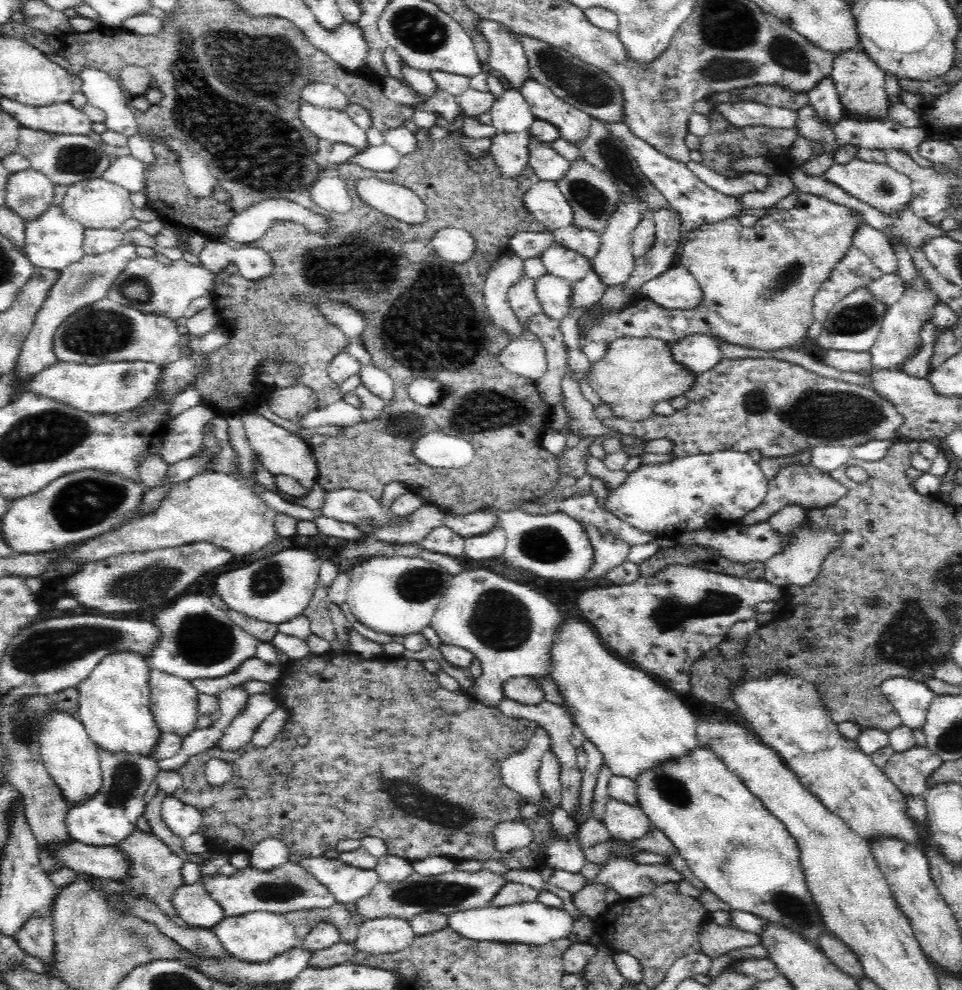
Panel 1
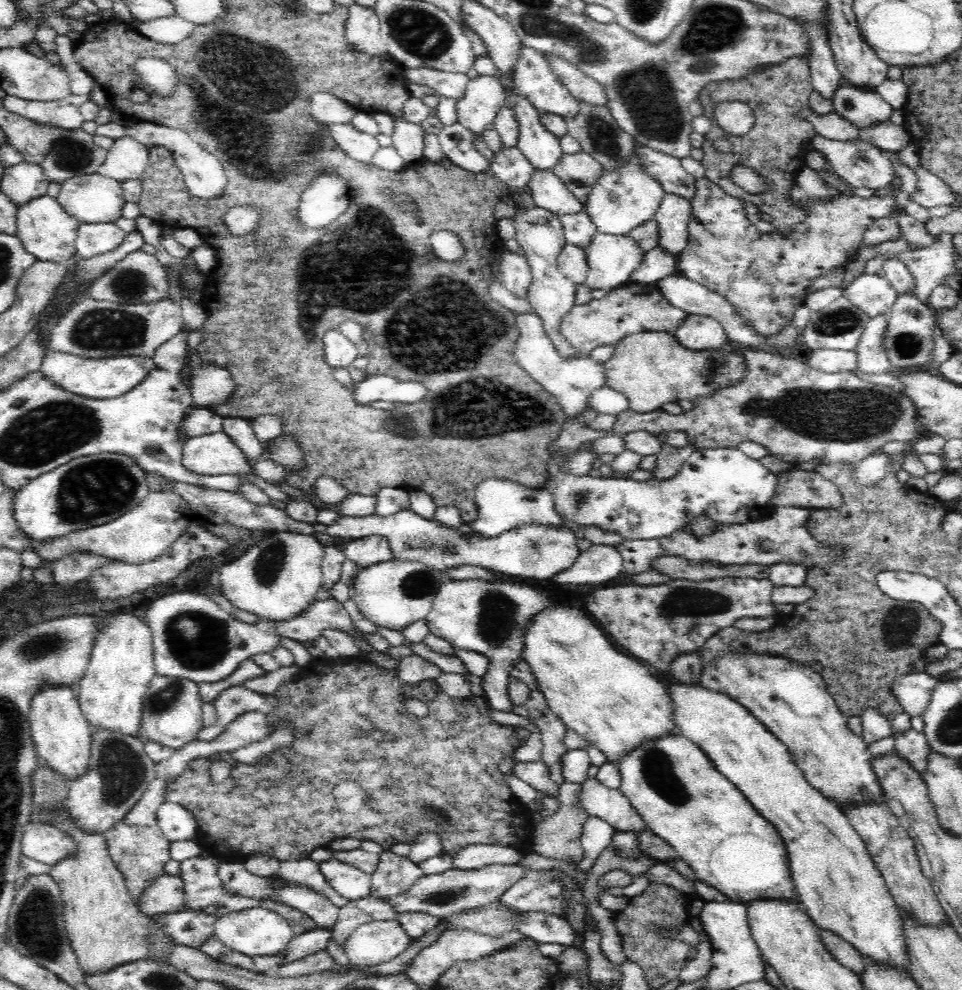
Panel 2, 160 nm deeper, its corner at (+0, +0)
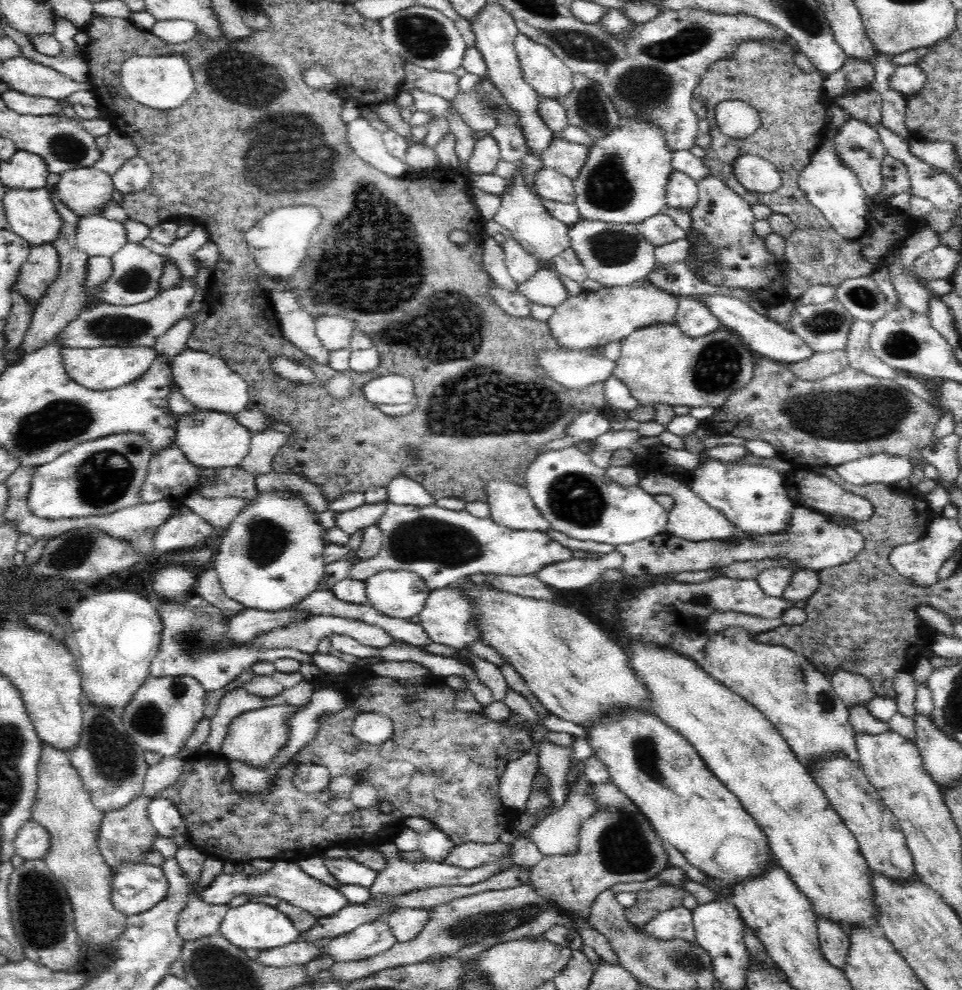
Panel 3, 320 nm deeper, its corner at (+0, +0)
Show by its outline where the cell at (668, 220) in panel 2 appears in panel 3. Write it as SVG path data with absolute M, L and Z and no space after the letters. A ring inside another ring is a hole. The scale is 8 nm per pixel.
M674 170L667 185L666 208L680 208L689 213L699 200L697 186L689 175Z

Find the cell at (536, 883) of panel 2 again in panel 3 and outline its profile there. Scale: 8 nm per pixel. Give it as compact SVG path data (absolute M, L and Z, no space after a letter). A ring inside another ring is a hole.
M612 782L594 784L594 791L598 801L602 803L602 810L592 814L586 822L582 822L580 830L580 846L578 852L572 856L545 856L536 866L529 870L527 884L534 893L552 903L561 914L565 914L578 934L582 937L583 944L592 947L604 961L609 964L619 964L617 956L613 953L609 940L598 929L590 925L590 912L598 896L618 882L642 882L655 878L656 874L666 867L666 843L656 834L650 821L640 812L640 809Z

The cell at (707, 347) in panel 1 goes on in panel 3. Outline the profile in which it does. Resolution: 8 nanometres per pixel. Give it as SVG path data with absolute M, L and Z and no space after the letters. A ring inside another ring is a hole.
M676 296L675 323L688 338L702 338L721 328L713 314L698 301L697 297Z

